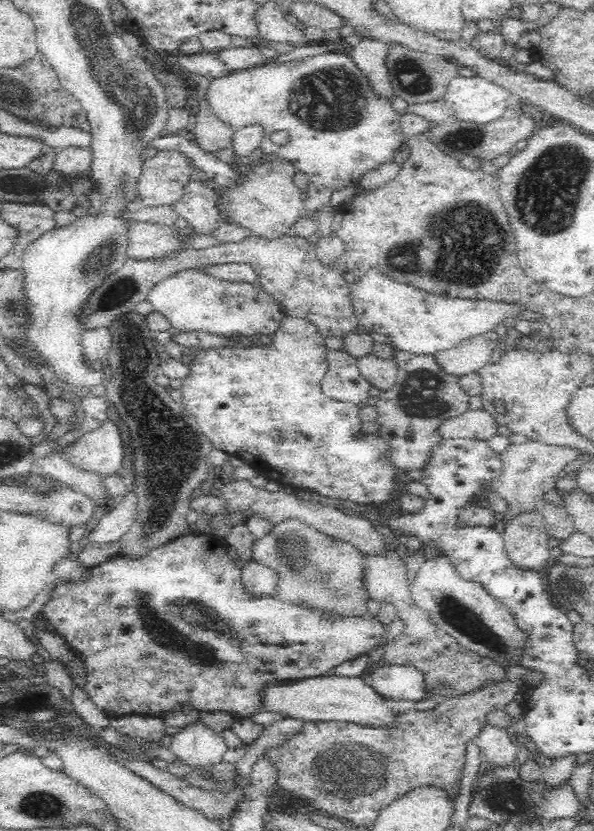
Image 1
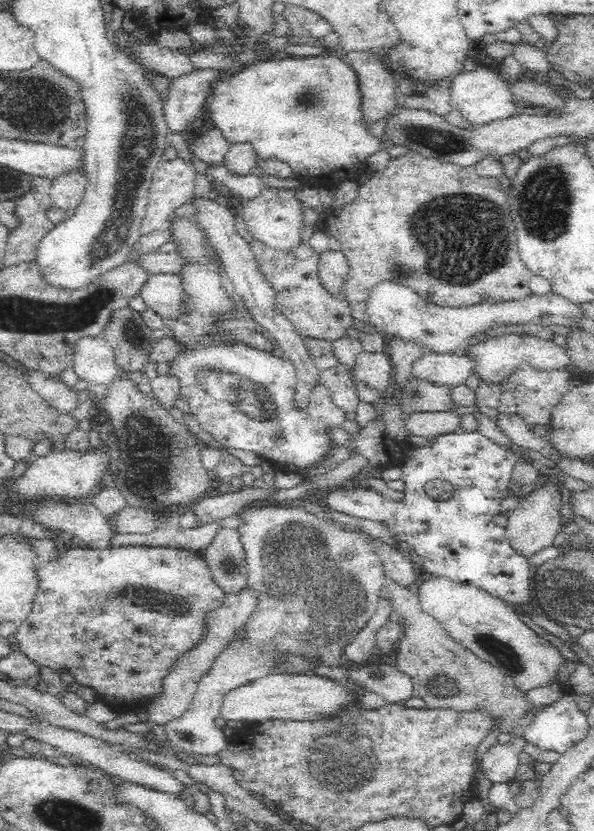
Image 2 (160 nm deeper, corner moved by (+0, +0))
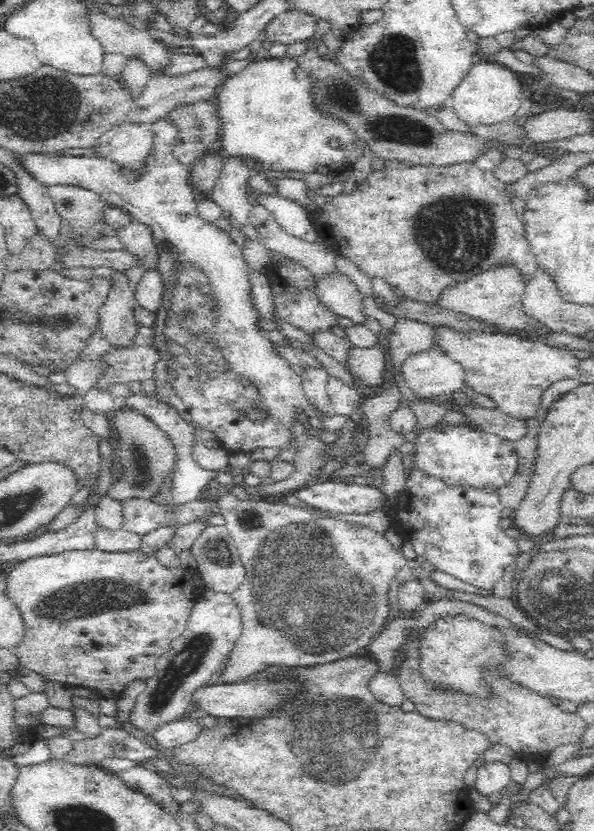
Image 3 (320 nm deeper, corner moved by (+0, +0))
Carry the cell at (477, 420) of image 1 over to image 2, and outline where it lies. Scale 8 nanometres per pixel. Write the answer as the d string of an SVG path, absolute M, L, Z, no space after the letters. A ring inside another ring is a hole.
M422 412L406 421L406 431L414 438L434 438L442 434L458 433L462 430L460 414L448 412Z

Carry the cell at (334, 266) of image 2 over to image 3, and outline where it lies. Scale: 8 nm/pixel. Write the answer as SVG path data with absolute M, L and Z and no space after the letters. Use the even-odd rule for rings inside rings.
M338 269L317 280L316 293L326 309L352 321L353 324L363 324L363 295L346 274Z

